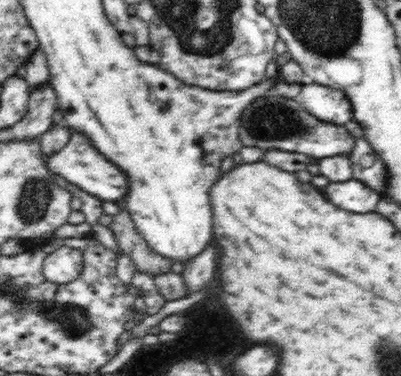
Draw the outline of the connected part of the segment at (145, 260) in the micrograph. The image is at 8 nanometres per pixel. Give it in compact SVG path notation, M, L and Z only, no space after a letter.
M121 210L113 215L108 227L112 230L120 250L135 263L137 272L151 275L154 278L171 272L174 262L154 252L148 246L148 242L137 231L129 211Z

